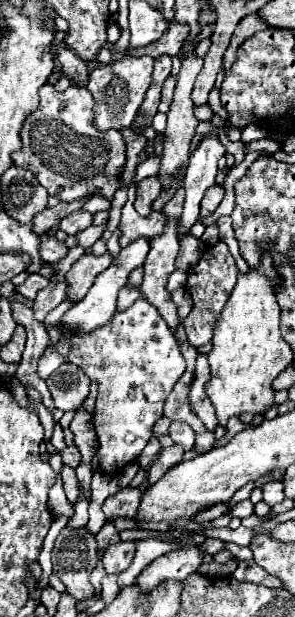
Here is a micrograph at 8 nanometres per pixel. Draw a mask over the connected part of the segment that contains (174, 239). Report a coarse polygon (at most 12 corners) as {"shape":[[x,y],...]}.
{"shape":[[178,219],[150,241],[140,295],[174,329],[180,321],[166,291],[176,269]]}

